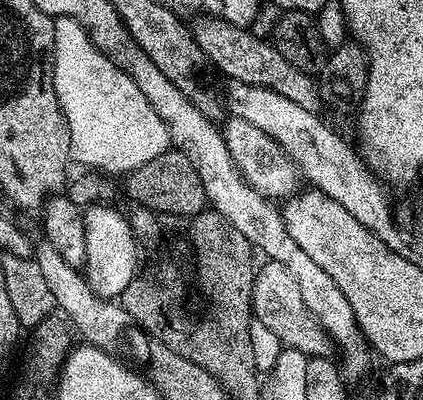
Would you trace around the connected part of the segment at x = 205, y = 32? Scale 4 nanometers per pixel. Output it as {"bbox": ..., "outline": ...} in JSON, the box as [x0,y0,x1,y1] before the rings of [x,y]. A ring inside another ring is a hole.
{"bbox":[192,16,319,111],"outline":[[[201,16],[197,23],[192,23],[193,39],[201,49],[202,55],[209,58],[233,82],[242,82],[248,86],[267,88],[293,100],[303,108],[316,111],[319,106],[319,90],[313,87],[314,79],[304,74],[299,68],[287,64],[283,56],[273,47],[272,41],[256,38],[252,29],[242,26],[231,26],[220,18]]]}

